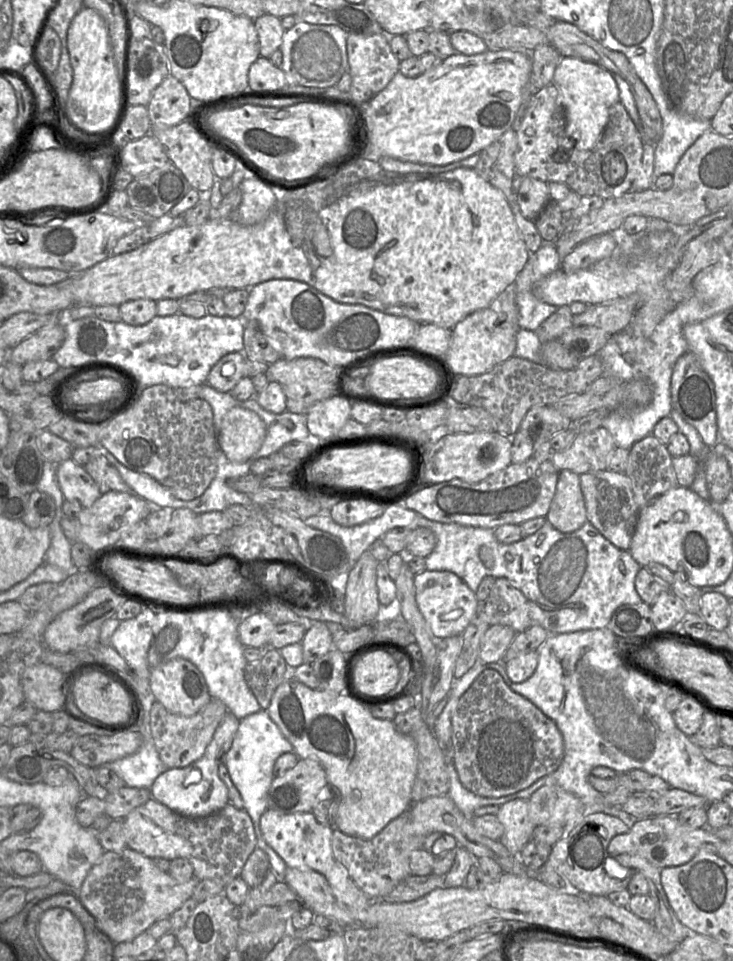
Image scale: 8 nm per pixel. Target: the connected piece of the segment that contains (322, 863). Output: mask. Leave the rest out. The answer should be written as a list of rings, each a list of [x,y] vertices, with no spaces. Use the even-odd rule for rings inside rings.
[[[267,809],[260,818],[260,829],[267,844],[285,861],[287,867],[322,874],[338,905],[348,911],[362,911],[371,900],[355,884],[347,869],[333,856],[331,836],[334,828],[322,825],[312,812],[283,814]]]

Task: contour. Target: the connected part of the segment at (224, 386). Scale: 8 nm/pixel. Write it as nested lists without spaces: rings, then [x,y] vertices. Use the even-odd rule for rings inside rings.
[[[232,352],[212,367],[206,383],[220,392],[230,392],[244,376],[245,355],[243,352]]]

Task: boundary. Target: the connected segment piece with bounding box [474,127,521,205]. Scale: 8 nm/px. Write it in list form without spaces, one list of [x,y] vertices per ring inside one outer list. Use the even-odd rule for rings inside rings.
[[[510,127],[498,139],[479,152],[479,160],[475,165],[475,170],[491,185],[501,190],[510,205],[514,204],[512,199],[516,198],[516,182],[521,178],[516,178],[514,155],[517,149],[517,133]]]

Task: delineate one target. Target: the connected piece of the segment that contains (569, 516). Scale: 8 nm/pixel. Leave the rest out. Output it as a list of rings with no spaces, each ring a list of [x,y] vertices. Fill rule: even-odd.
[[[570,470],[559,472],[556,492],[546,518],[563,533],[574,532],[588,521],[580,475]]]

